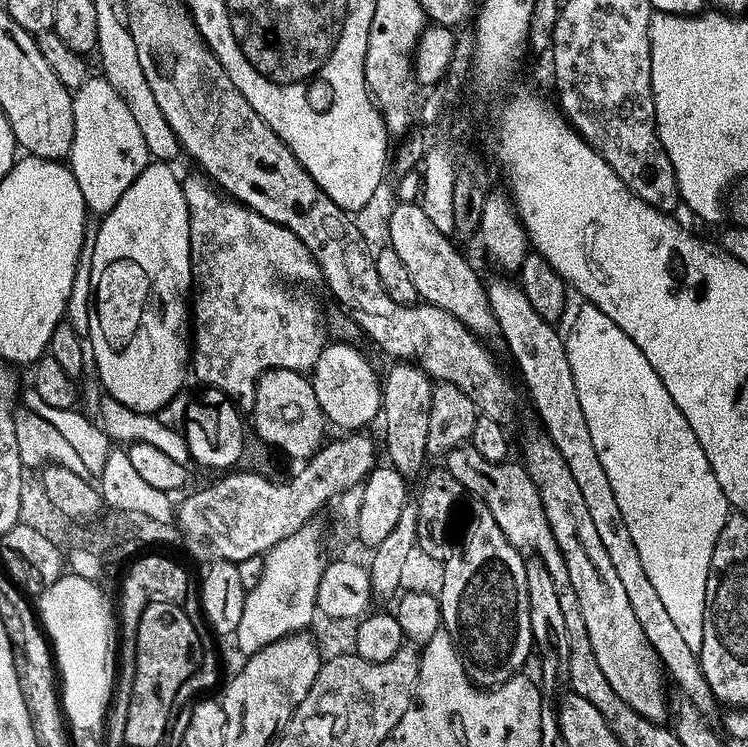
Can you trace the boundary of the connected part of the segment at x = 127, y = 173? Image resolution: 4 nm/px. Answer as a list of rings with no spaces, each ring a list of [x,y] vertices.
[[[104,78],[87,79],[85,84],[74,92],[72,105],[74,106],[76,138],[70,157],[70,167],[74,178],[78,178],[78,187],[82,190],[82,198],[86,198],[89,213],[96,215],[97,212],[97,217],[103,218],[111,214],[114,206],[122,202],[122,194],[126,194],[126,190],[130,190],[130,186],[134,186],[134,182],[138,182],[141,174],[148,169],[150,155],[146,140],[129,106]]]

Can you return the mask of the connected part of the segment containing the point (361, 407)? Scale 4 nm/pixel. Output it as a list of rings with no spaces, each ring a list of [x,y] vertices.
[[[332,342],[318,358],[310,376],[314,394],[324,411],[324,419],[329,425],[337,424],[348,434],[368,430],[372,423],[382,416],[382,382],[372,370],[371,364],[356,346],[350,342]]]

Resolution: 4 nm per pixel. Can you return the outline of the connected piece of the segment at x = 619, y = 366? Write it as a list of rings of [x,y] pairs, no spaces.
[[[591,302],[583,305],[584,309],[576,316],[572,329],[566,332],[568,345],[568,357],[570,358],[570,370],[574,370],[574,386],[578,386],[578,398],[582,401],[582,414],[586,414],[586,426],[590,426],[590,438],[594,440],[594,450],[598,452],[598,458],[602,460],[602,470],[606,470],[606,478],[610,478],[610,486],[614,486],[614,498],[618,498],[618,510],[622,510],[622,518],[626,518],[626,526],[630,526],[630,535],[634,538],[634,546],[638,546],[638,555],[642,558],[642,566],[650,577],[654,590],[658,590],[658,598],[662,598],[666,611],[670,613],[670,619],[678,631],[682,633],[682,639],[690,645],[690,650],[700,653],[702,650],[702,638],[706,630],[704,615],[708,609],[708,579],[710,578],[710,566],[714,558],[714,546],[718,546],[718,538],[726,526],[730,515],[730,505],[726,494],[722,494],[722,486],[718,486],[718,478],[714,478],[714,470],[710,466],[710,458],[706,458],[706,450],[698,442],[694,430],[690,430],[690,422],[678,410],[674,398],[670,398],[670,390],[662,386],[662,378],[654,374],[654,366],[646,362],[646,354],[634,346],[622,330],[602,310],[598,310]]]

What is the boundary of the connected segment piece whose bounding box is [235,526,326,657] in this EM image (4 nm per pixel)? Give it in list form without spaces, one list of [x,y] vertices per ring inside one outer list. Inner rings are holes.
[[[307,526],[296,532],[290,538],[286,538],[278,546],[274,546],[263,557],[264,569],[260,572],[260,581],[251,585],[248,597],[246,598],[246,610],[242,610],[242,626],[238,626],[236,638],[241,653],[245,657],[253,656],[279,640],[285,640],[288,636],[305,633],[312,624],[312,619],[317,619],[318,609],[316,598],[318,586],[322,582],[322,574],[326,567],[324,560],[324,548],[320,545],[320,536],[312,526]]]

